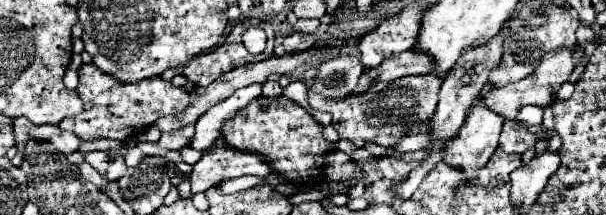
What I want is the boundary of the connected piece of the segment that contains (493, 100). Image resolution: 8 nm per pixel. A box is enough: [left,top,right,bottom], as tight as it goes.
[482,49,576,121]

